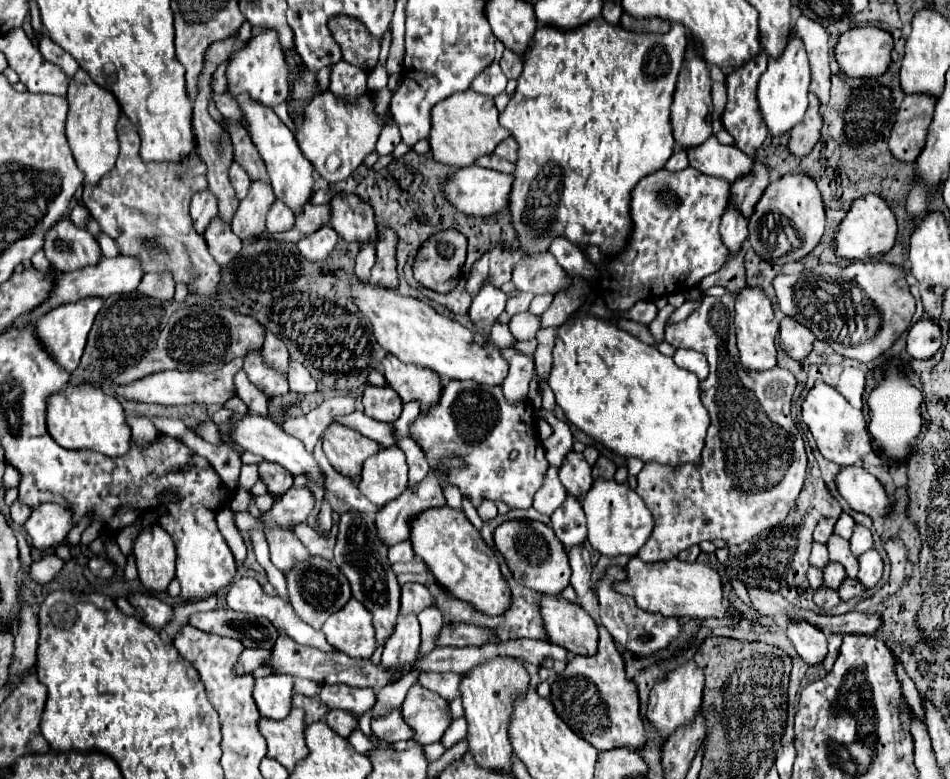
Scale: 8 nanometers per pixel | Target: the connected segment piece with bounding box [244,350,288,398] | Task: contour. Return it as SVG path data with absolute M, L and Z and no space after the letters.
M250 350L244 356L244 370L246 370L250 382L266 396L274 398L274 396L288 394L286 376L282 376L280 372L276 372L262 360L262 350Z

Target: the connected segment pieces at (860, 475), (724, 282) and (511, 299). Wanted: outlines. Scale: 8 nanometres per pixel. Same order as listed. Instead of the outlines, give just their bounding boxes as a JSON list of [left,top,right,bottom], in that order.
[[836,466,892,518],[698,248,746,294],[498,292,532,324]]

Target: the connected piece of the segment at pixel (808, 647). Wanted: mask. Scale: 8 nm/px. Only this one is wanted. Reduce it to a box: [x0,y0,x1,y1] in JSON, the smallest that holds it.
[786,620,826,666]

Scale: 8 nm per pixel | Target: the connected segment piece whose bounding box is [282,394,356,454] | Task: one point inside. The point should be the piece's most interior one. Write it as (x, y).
(307, 428)

